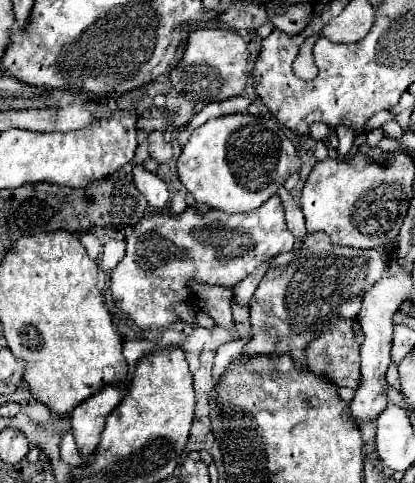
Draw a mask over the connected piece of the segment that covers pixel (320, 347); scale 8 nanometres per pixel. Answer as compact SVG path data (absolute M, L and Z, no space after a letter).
M336 317L326 327L332 327L332 329L324 329L306 347L308 369L314 373L326 373L338 387L356 389L360 378L360 343L362 343L362 333L356 331L356 327L360 327L360 323L358 319Z

